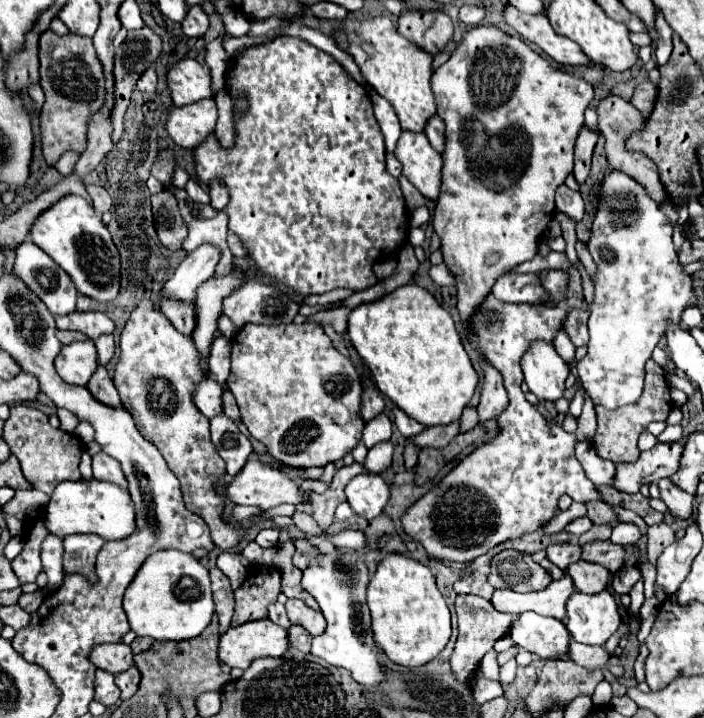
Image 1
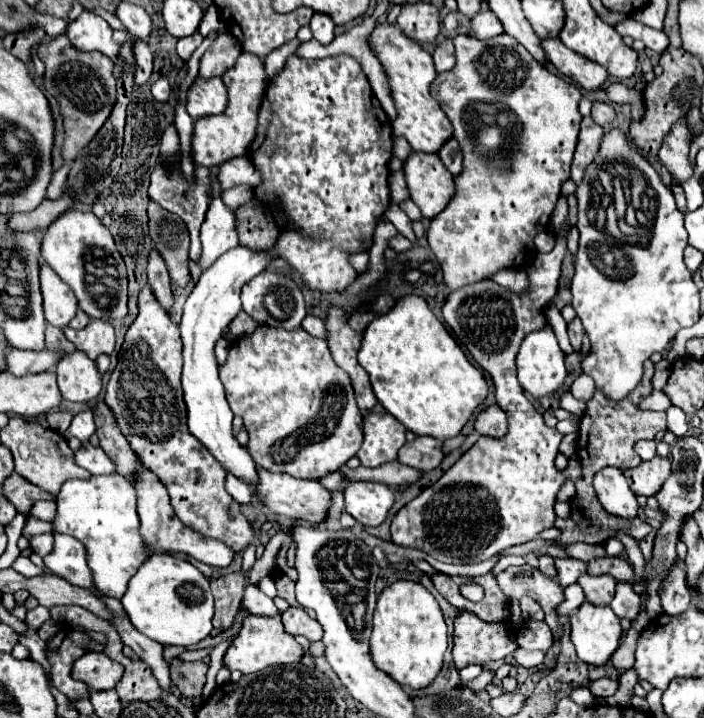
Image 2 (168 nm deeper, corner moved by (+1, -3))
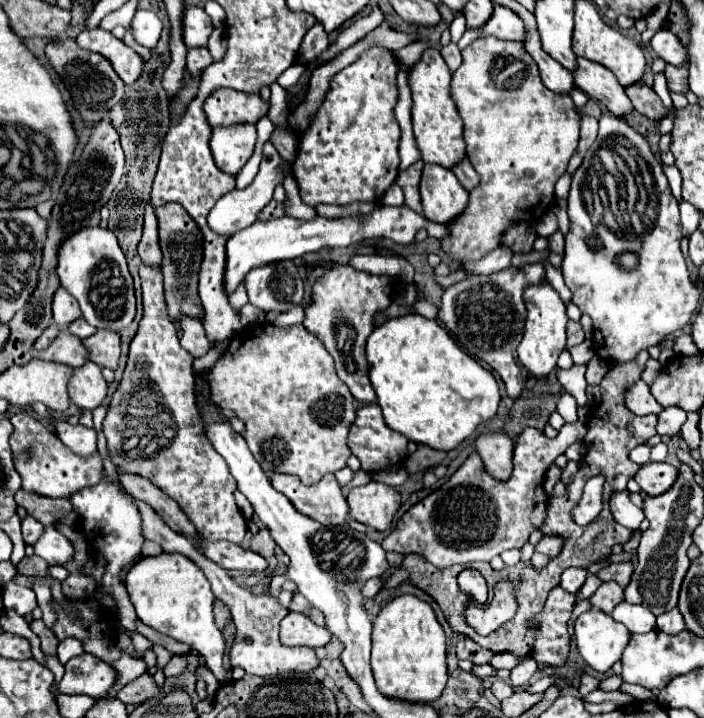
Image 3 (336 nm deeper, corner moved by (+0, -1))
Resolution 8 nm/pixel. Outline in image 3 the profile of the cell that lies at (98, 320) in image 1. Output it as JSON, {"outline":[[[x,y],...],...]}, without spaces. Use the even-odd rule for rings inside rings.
{"outline":[[[99,329],[95,335],[83,339],[83,345],[87,347],[91,361],[95,361],[101,367],[117,369],[119,355],[121,355],[121,343],[115,331]]]}

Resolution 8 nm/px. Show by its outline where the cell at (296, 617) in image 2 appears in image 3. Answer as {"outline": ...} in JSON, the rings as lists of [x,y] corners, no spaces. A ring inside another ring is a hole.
{"outline":[[[291,611],[281,621],[281,643],[295,647],[295,645],[307,645],[307,647],[323,647],[331,639],[331,633],[325,627],[315,625],[307,615]]]}

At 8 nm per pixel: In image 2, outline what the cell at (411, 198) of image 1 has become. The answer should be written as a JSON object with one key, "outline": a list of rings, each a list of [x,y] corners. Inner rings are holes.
{"outline":[[[398,169],[398,171],[390,173],[390,199],[392,199],[392,203],[402,203],[402,201],[406,201],[408,197],[410,197],[410,195],[408,195],[404,171]]]}

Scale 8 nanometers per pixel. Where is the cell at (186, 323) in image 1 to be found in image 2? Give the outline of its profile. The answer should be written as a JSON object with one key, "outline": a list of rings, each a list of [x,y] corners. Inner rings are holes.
{"outline":[[[156,249],[150,251],[148,257],[148,283],[156,295],[156,299],[162,303],[164,309],[170,309],[174,305],[172,297],[172,287],[170,287],[170,277],[164,259],[158,255]]]}

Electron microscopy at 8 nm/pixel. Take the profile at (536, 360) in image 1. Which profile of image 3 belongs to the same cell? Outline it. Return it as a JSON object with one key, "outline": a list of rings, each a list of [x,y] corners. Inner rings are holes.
{"outline":[[[549,283],[527,287],[523,297],[527,305],[527,319],[523,339],[517,347],[517,355],[523,367],[529,371],[529,375],[533,375],[535,379],[545,379],[551,371],[557,369],[559,353],[565,349],[565,325],[569,321],[565,313],[565,303],[561,301],[559,293],[551,289]]]}

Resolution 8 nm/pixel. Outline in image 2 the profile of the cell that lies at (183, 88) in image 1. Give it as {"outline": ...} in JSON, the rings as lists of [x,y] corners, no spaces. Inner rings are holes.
{"outline":[[[220,77],[196,79],[188,89],[188,113],[192,119],[220,115],[228,107],[228,91]]]}

